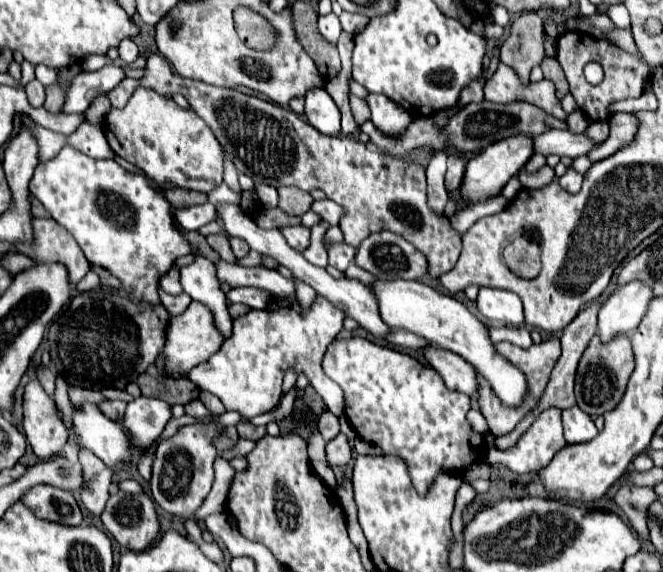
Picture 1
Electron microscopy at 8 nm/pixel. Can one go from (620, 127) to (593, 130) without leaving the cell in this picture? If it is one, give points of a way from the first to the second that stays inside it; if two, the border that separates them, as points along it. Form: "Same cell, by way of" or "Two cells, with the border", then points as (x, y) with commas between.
Two cells, with the border (596, 144), (604, 143), (607, 140), (607, 137), (609, 137), (610, 122), (608, 121)

